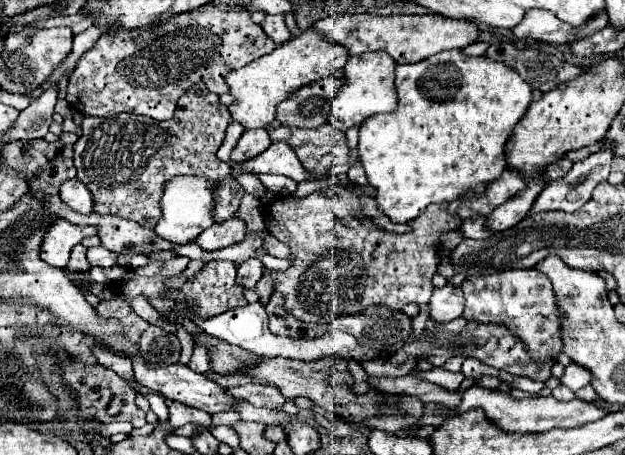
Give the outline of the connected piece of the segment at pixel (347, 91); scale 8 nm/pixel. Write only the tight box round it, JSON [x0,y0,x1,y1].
[330,52,396,132]

